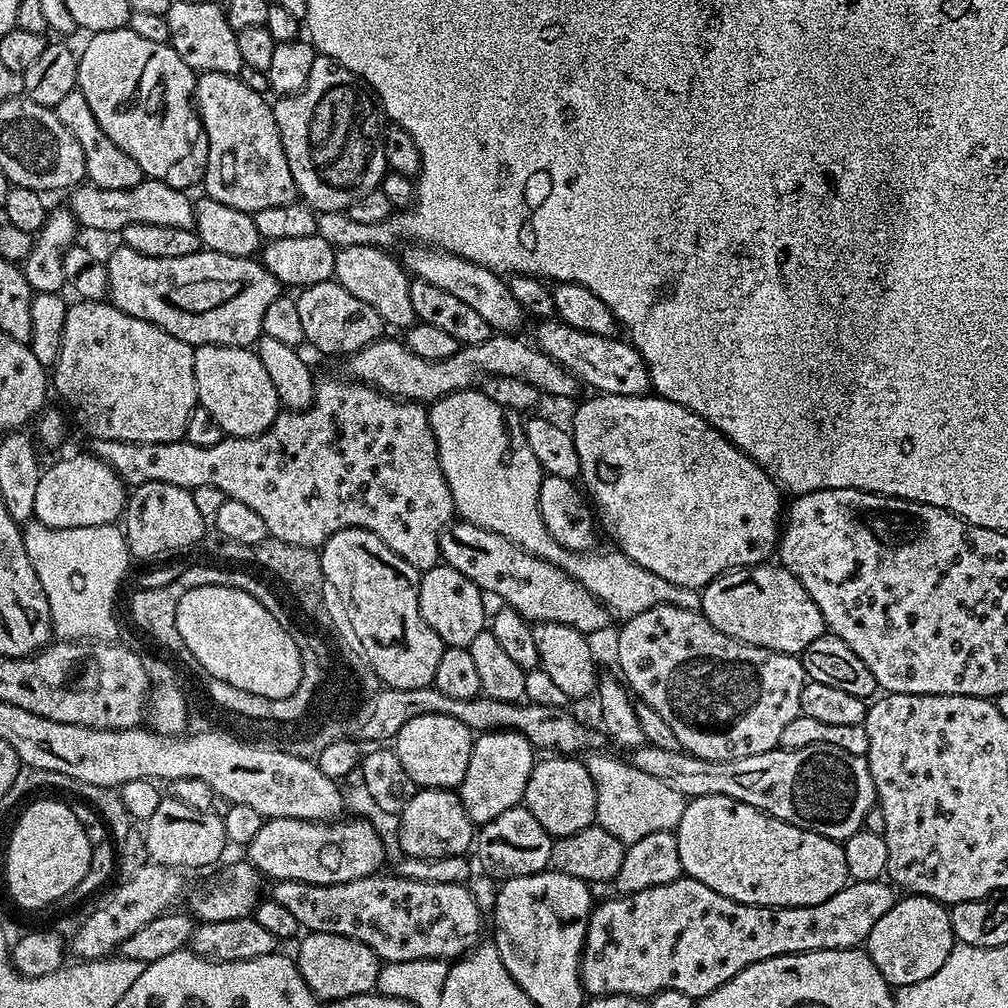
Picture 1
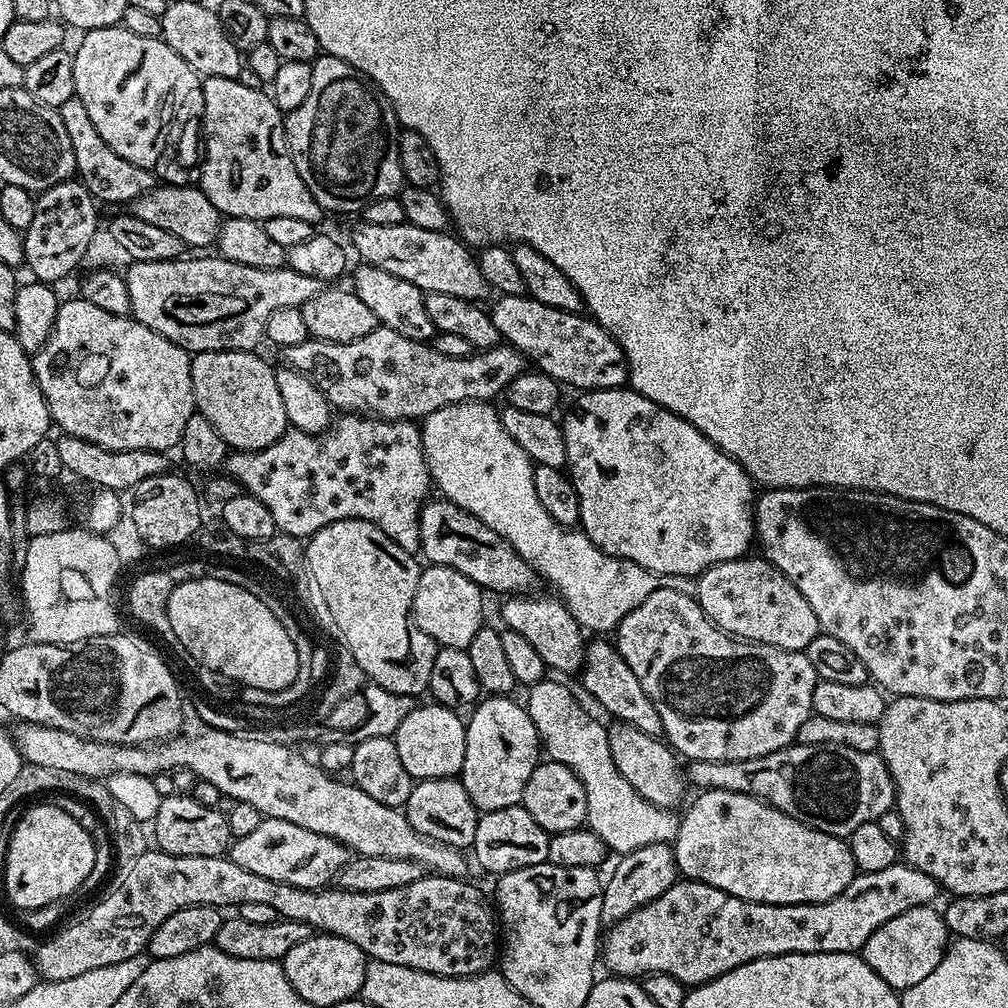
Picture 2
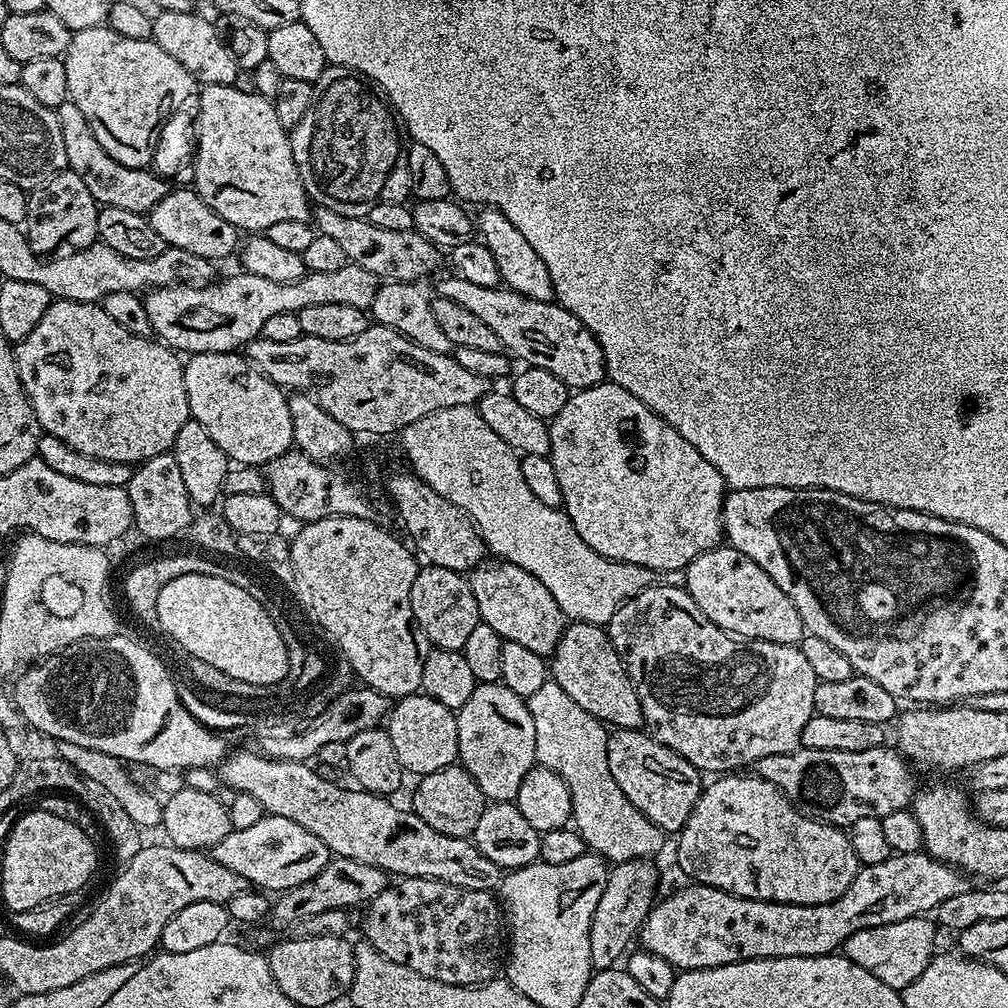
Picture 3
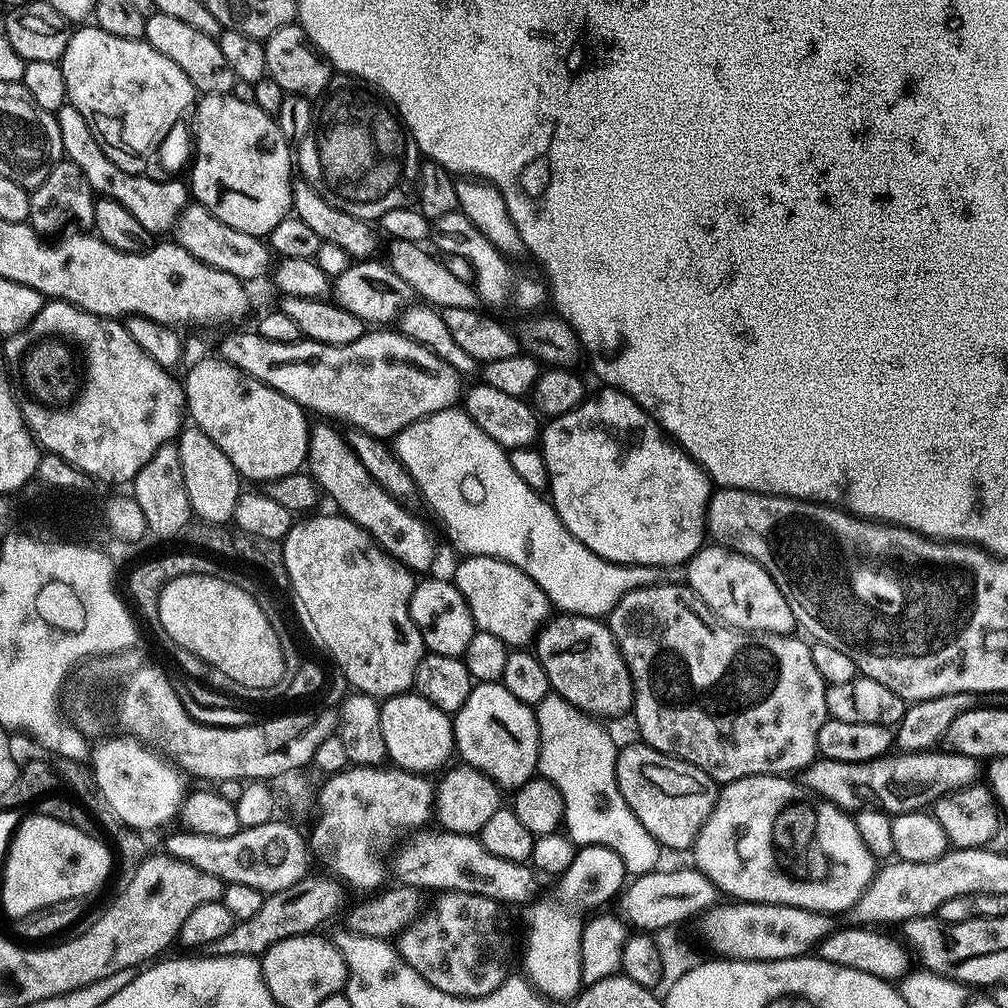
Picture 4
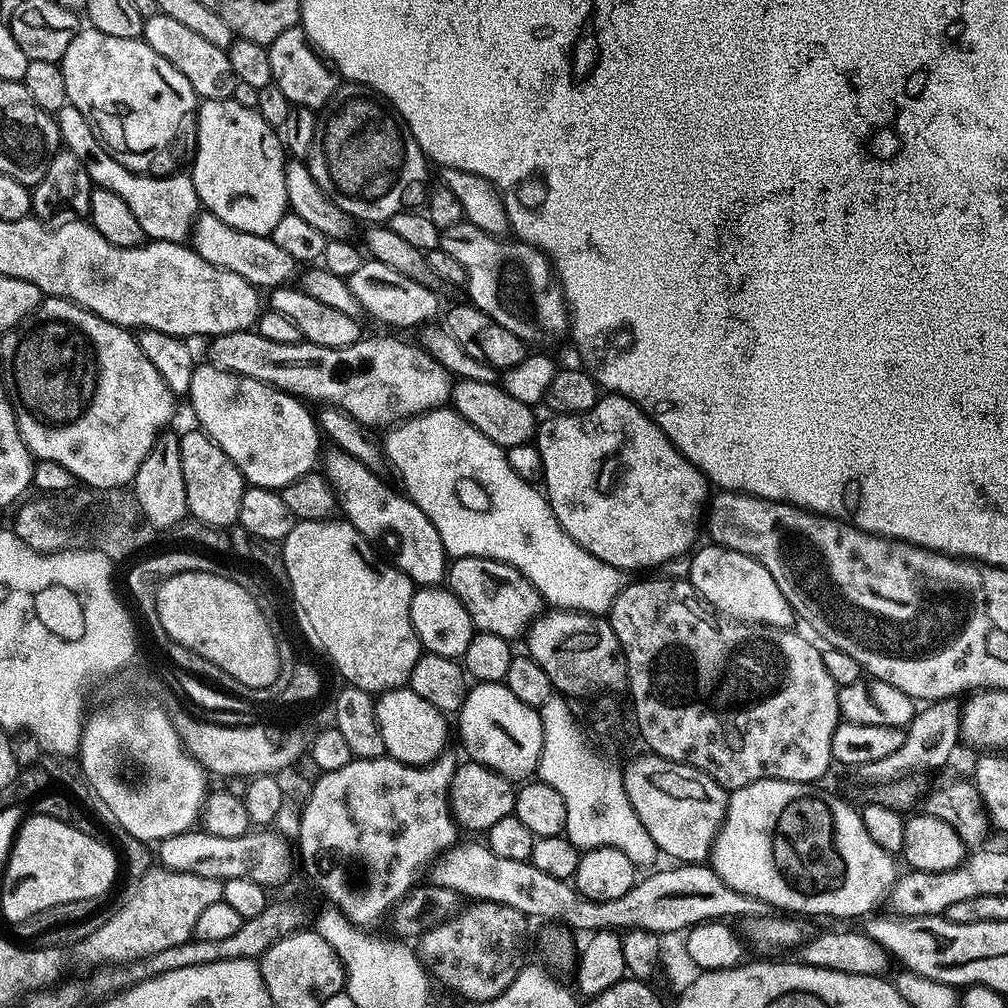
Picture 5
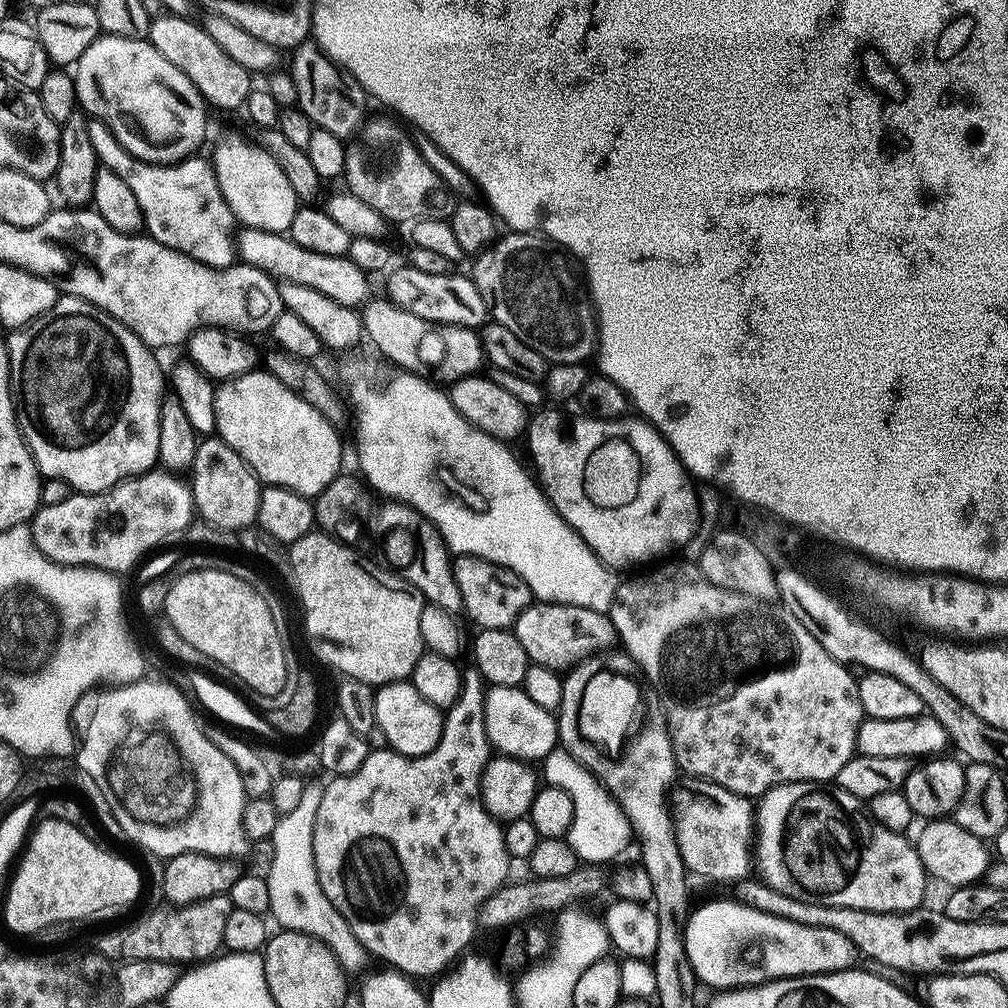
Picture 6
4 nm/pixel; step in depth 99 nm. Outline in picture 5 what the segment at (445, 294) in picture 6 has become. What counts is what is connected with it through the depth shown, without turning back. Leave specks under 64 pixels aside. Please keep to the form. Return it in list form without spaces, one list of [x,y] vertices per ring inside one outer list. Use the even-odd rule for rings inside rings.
[[[365,259],[358,270],[347,278],[347,282],[365,313],[369,312],[374,319],[394,328],[412,328],[441,315],[442,307],[434,289],[427,288],[429,285],[423,280],[415,280],[386,266],[386,262]]]

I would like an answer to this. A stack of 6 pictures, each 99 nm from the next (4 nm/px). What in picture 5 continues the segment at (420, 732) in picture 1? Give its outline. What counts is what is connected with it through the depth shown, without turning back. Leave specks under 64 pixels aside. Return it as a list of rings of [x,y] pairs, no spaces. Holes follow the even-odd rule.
[[[411,686],[391,688],[388,692],[379,693],[376,700],[376,721],[382,730],[382,742],[384,751],[393,760],[400,760],[404,764],[431,764],[445,751],[448,740],[448,724],[445,713],[438,711],[426,698],[418,698]]]

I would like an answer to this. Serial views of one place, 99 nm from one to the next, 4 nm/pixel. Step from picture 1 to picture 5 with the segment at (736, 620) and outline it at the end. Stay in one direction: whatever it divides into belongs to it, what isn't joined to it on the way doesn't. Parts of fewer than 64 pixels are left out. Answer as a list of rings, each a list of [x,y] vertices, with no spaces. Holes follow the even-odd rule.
[[[705,544],[705,548],[697,547],[691,553],[692,565],[687,579],[692,581],[696,591],[703,596],[707,604],[712,605],[722,616],[733,620],[746,620],[751,624],[792,628],[797,623],[798,617],[792,611],[790,602],[786,602],[786,594],[778,590],[778,582],[770,578],[770,570],[766,570],[762,562],[738,550],[724,548],[721,544]]]

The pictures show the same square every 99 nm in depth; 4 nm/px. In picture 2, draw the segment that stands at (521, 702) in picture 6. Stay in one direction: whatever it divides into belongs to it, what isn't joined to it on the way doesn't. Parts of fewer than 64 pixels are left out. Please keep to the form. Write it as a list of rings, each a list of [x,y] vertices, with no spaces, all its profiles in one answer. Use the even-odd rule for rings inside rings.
[[[508,694],[485,695],[471,709],[472,717],[466,720],[466,758],[458,779],[464,783],[466,794],[470,794],[470,802],[474,802],[481,813],[520,804],[526,782],[542,756],[536,721],[530,718],[521,701],[519,704],[512,698]]]

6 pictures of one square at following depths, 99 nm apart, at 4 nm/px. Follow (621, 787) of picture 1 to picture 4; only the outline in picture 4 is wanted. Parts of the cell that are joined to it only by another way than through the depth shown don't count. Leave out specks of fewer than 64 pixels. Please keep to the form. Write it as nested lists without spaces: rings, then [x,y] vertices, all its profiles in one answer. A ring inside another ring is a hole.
[[[555,694],[542,698],[542,702],[535,705],[534,711],[540,731],[538,772],[562,794],[562,824],[573,844],[597,844],[614,850],[614,854],[622,858],[625,873],[633,877],[657,871],[659,864],[656,863],[660,860],[662,846],[652,837],[650,830],[638,822],[634,810],[630,810],[626,798],[622,798],[622,790],[618,790],[618,744],[612,741],[611,734],[603,728],[605,725]]]

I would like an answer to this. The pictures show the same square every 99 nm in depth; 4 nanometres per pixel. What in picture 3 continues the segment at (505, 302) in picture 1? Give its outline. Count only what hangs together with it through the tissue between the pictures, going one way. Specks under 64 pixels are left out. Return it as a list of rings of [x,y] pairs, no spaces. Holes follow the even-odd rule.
[[[322,207],[315,209],[314,224],[319,234],[326,235],[339,245],[348,262],[362,266],[362,270],[370,270],[370,274],[374,274],[377,281],[410,284],[422,281],[420,279],[430,275],[431,272],[441,271],[439,270],[441,249],[418,231],[382,230],[363,215],[338,213]]]

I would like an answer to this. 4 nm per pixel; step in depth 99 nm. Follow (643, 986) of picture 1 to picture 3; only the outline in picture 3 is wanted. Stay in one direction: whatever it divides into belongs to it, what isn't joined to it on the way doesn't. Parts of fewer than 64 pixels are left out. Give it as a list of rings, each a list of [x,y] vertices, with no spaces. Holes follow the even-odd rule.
[[[921,850],[911,852],[910,854],[893,854],[886,862],[878,862],[877,864],[865,864],[857,872],[854,882],[848,883],[848,889],[841,896],[833,898],[829,904],[771,904],[769,900],[759,898],[749,898],[747,896],[736,896],[722,888],[712,888],[703,882],[689,883],[689,888],[680,888],[673,896],[668,897],[653,907],[648,917],[644,919],[644,924],[638,933],[638,940],[643,951],[650,954],[658,954],[658,958],[666,958],[666,962],[670,962],[673,968],[677,970],[687,970],[689,972],[697,972],[703,968],[717,968],[718,966],[726,966],[727,964],[737,964],[743,960],[766,960],[774,956],[831,956],[837,950],[843,949],[844,943],[853,936],[858,934],[860,930],[873,928],[874,926],[886,926],[890,922],[902,922],[906,918],[914,918],[915,916],[923,916],[932,914],[939,909],[942,902],[946,902],[946,898],[954,898],[954,894],[962,894],[970,886],[970,880],[965,873],[958,868],[953,868],[951,864],[943,864],[941,860],[936,860],[929,856],[927,851]]]

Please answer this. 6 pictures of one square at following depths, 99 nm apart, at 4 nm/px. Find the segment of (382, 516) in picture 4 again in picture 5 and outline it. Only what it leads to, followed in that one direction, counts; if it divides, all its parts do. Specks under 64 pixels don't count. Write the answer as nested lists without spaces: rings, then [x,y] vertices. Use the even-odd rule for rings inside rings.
[[[332,450],[328,456],[326,475],[337,492],[343,519],[369,538],[377,538],[383,532],[393,532],[400,543],[394,559],[395,567],[407,574],[413,585],[439,585],[446,576],[446,553],[438,530],[434,530],[434,522],[430,522],[430,518],[426,518],[426,514],[422,514],[419,506],[408,499],[403,491],[395,492],[388,488],[387,482],[376,474],[345,452]]]

